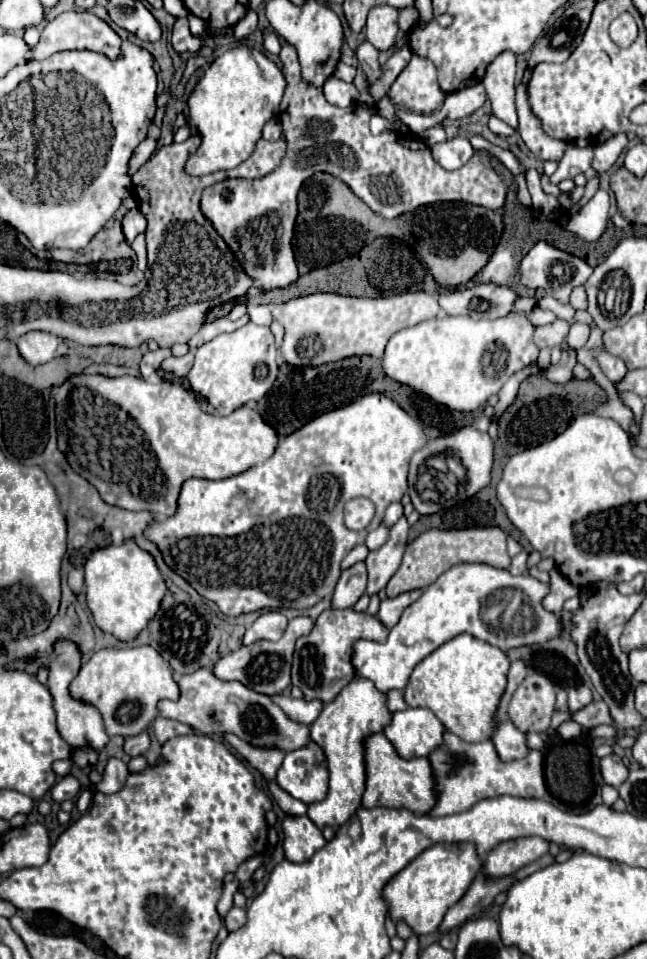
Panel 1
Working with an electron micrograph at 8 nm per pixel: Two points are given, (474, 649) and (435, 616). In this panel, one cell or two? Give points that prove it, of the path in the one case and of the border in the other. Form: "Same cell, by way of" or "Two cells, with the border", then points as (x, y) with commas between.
Two cells, with the border (434, 651), (442, 646), (444, 642), (448, 642), (448, 640), (452, 640), (458, 634), (463, 633), (471, 634), (502, 650)

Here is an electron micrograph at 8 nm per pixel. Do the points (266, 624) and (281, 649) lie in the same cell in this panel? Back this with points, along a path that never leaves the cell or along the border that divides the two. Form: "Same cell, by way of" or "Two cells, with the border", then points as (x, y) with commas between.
Two cells, with the border (244, 645), (249, 646), (250, 644), (256, 643), (258, 640), (279, 640), (284, 635), (289, 619)

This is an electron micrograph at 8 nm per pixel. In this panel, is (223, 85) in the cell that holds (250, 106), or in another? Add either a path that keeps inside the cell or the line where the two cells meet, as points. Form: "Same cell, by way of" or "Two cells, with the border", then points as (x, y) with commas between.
Same cell, by way of (235, 98)

